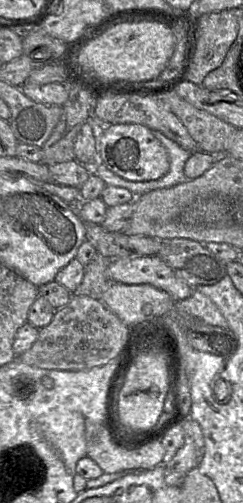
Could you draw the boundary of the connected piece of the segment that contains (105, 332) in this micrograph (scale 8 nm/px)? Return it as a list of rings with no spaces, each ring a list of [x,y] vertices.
[[[72,294],[69,303],[55,309],[52,321],[39,329],[32,347],[16,356],[21,362],[41,369],[89,370],[118,357],[130,342],[132,332],[101,299]]]

